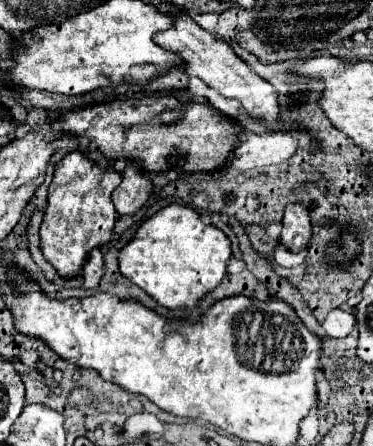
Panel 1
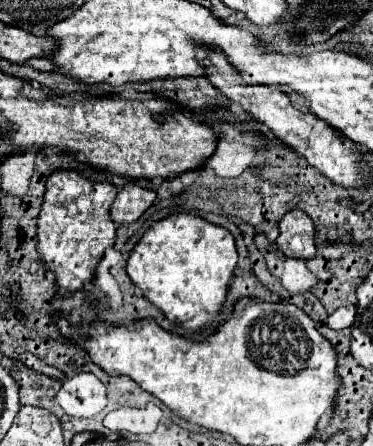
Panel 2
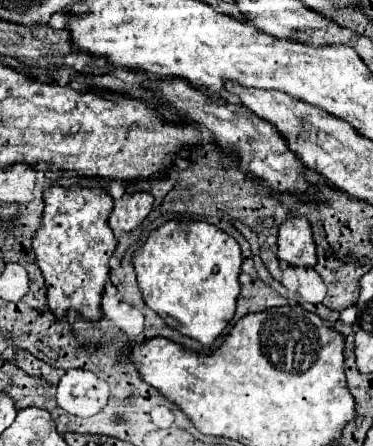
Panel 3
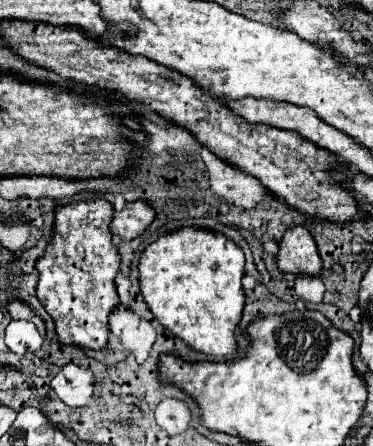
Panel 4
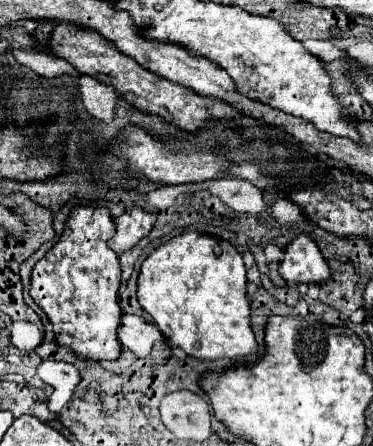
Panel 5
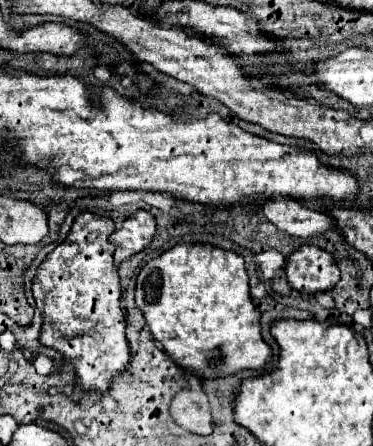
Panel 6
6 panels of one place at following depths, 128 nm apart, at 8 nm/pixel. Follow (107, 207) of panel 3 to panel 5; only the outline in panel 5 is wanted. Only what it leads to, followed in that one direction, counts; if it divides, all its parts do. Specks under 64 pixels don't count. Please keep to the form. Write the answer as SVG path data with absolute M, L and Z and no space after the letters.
M74 208L66 220L64 234L60 240L48 250L48 254L32 268L32 300L48 314L56 342L60 346L72 348L80 358L100 358L100 360L116 360L120 356L120 342L116 340L116 328L120 324L120 304L118 304L118 288L120 288L120 262L118 254L108 248L106 240L114 236L114 220L108 208Z

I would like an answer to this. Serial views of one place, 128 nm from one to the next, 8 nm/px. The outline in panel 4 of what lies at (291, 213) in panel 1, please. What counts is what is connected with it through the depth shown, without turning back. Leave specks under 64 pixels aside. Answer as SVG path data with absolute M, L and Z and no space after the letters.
M292 226L284 232L276 262L284 274L318 276L322 270L322 260L318 256L316 242L304 226Z

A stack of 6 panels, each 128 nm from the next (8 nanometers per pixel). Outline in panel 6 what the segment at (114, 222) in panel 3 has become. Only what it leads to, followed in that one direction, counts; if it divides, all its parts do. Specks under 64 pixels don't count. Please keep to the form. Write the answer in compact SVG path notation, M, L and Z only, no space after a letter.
M138 210L122 222L122 226L110 236L110 242L116 246L114 262L120 264L132 254L144 250L156 232L156 222L150 212Z

